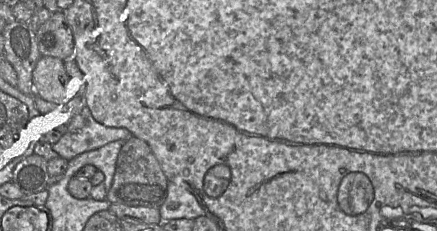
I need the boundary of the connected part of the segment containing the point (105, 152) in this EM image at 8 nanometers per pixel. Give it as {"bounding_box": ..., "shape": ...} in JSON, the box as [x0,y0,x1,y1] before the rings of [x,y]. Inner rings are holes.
{"bounding_box":[66,141,124,190],"shape":[[[112,141],[101,147],[83,152],[68,161],[66,178],[75,176],[85,164],[91,164],[103,173],[103,184],[107,190],[112,183],[112,177],[115,172],[117,155],[124,141]]]}

